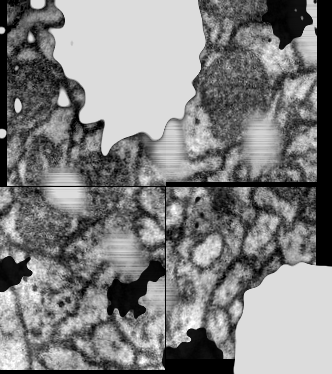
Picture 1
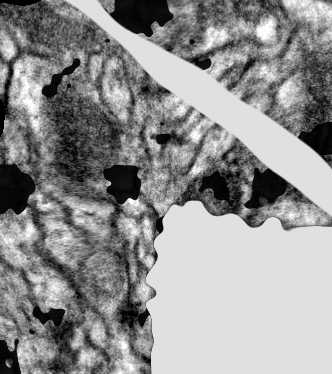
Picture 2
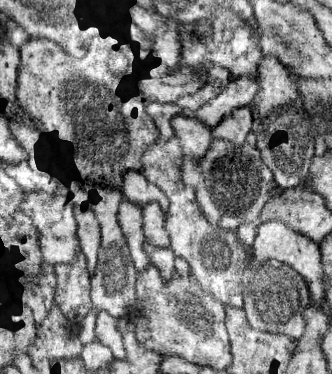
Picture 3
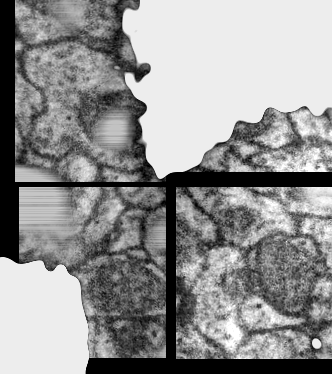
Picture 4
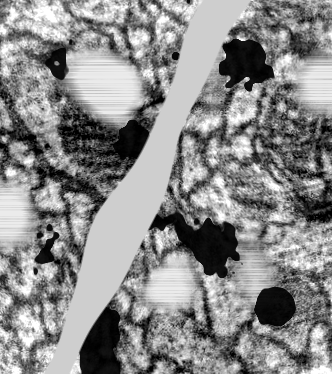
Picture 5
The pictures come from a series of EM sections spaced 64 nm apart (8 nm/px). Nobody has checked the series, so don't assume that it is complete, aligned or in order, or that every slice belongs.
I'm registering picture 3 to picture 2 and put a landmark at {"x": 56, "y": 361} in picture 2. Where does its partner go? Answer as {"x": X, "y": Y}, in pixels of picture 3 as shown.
{"x": 65, "y": 350}

